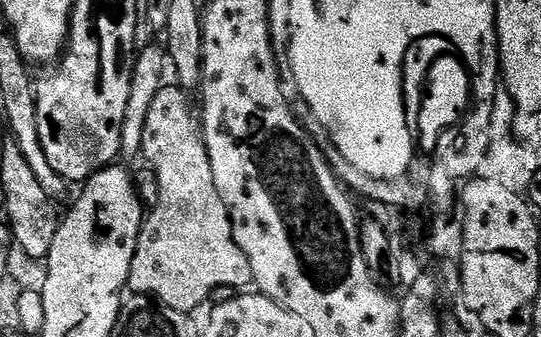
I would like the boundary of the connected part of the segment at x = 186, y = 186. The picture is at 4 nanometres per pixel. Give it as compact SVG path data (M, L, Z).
M167 83L157 91L157 99L153 99L153 104L149 106L142 156L146 164L156 171L160 185L159 199L143 222L127 284L134 294L150 296L160 304L188 315L212 298L215 287L229 285L242 290L254 282L249 259L237 246L228 209L221 199L221 193L217 191L207 145L203 139L203 126L197 116L196 106L195 109L191 106L191 97L192 94L186 89L180 89L178 84Z

